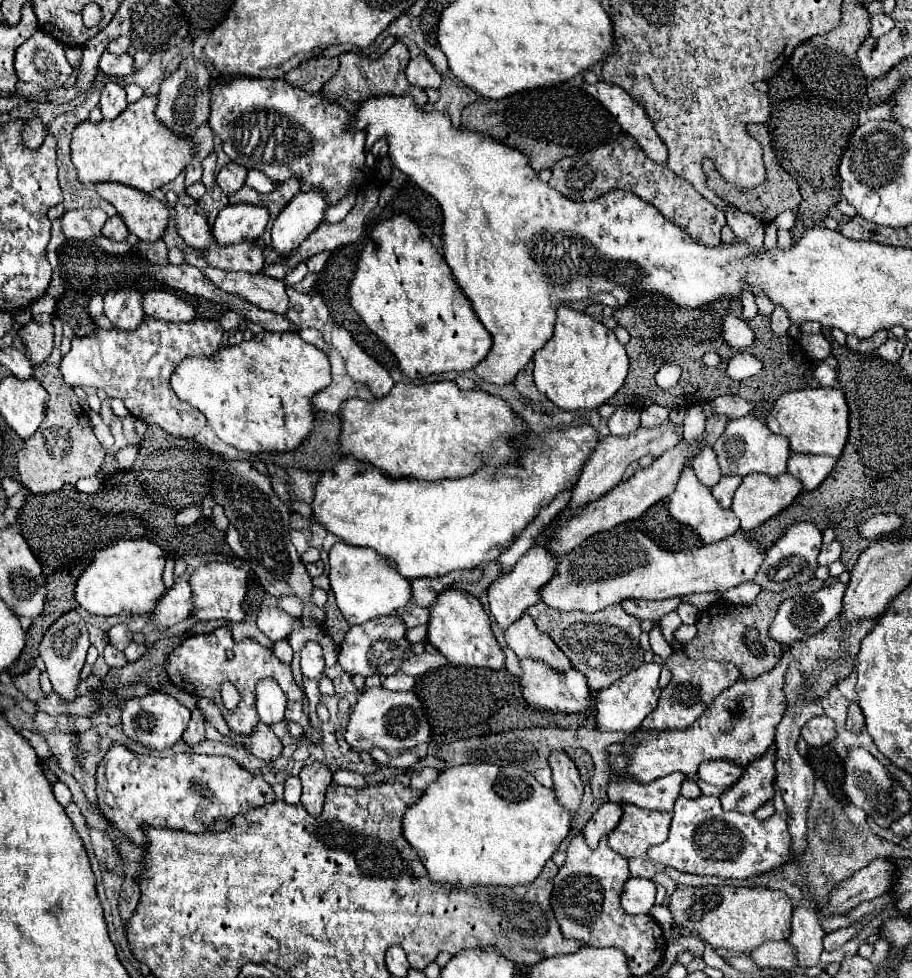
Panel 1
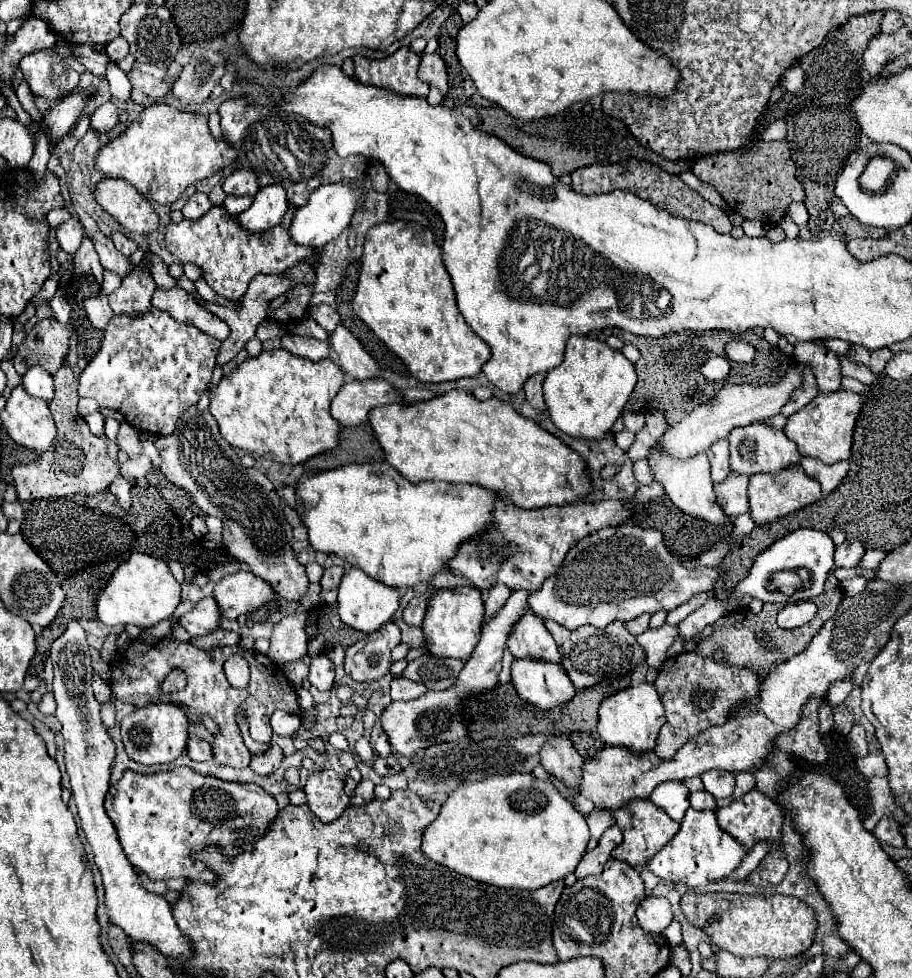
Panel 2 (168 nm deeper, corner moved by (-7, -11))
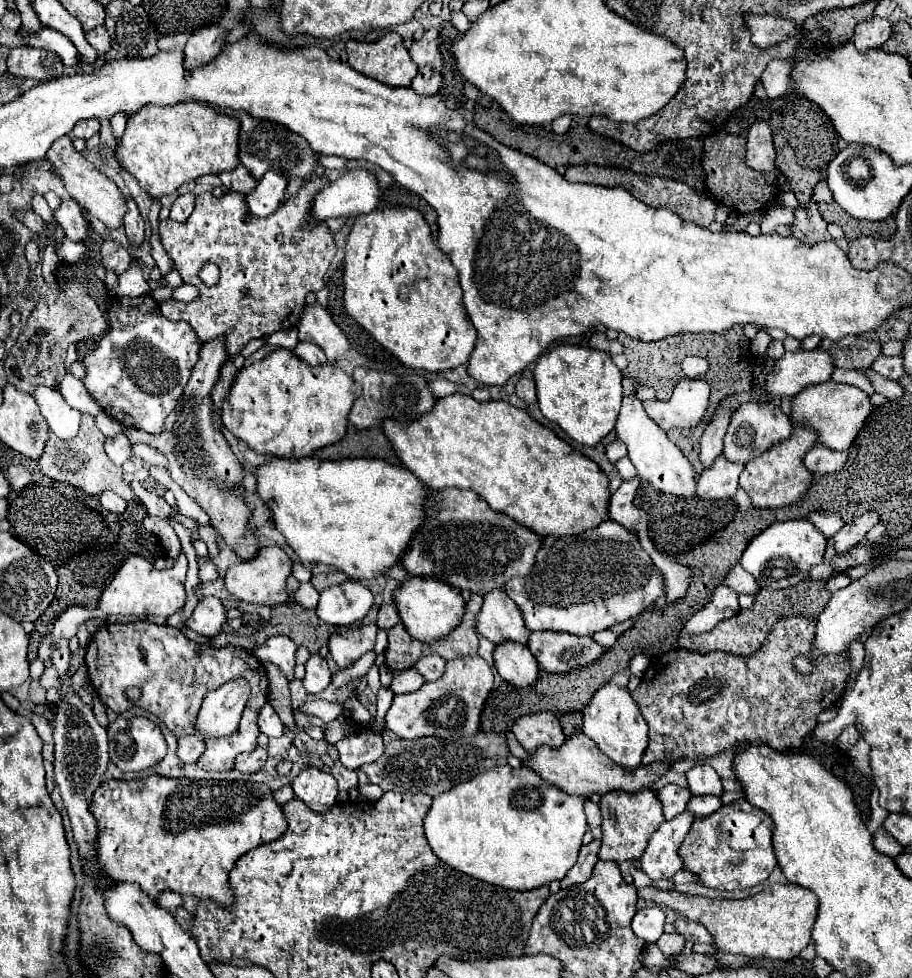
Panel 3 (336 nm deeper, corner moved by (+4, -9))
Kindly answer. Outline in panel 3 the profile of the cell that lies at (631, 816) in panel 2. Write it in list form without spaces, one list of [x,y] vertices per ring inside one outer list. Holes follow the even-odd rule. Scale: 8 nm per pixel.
[[[645,789],[639,793],[627,793],[627,791],[611,791],[599,799],[601,815],[603,815],[603,845],[599,849],[601,861],[635,861],[645,851],[645,845],[649,843],[649,837],[659,829],[659,825],[665,821],[661,811],[661,801],[657,799],[655,791]]]

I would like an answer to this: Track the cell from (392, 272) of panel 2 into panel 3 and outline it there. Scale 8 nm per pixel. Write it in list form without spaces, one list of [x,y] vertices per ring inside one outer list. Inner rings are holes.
[[[385,207],[357,217],[345,247],[345,311],[405,367],[431,373],[465,365],[475,347],[475,327],[461,301],[459,277],[445,253],[433,243],[423,215],[411,207]]]

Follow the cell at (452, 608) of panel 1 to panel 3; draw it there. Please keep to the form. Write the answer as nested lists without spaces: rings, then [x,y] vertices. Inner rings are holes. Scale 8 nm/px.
[[[411,577],[403,581],[395,591],[395,605],[407,633],[417,641],[437,641],[437,637],[445,637],[445,633],[461,621],[461,613],[465,613],[465,599],[457,587],[427,577]]]

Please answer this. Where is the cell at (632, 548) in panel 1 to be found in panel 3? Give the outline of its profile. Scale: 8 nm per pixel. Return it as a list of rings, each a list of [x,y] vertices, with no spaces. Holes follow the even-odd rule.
[[[607,519],[581,535],[565,535],[553,545],[543,545],[537,553],[537,563],[531,575],[507,581],[505,591],[521,609],[527,629],[591,635],[615,623],[637,617],[639,613],[649,609],[657,597],[665,595],[665,579],[641,547],[639,537],[633,531],[625,529],[621,523]]]

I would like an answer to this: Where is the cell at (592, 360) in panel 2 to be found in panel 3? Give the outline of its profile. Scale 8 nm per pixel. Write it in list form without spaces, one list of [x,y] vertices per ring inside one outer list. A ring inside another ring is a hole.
[[[561,343],[541,355],[535,365],[537,401],[541,413],[559,425],[573,441],[597,445],[613,427],[621,409],[621,371],[605,351]]]

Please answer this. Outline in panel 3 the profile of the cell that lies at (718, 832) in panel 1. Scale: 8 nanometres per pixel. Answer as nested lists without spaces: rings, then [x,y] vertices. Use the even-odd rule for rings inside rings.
[[[685,811],[671,821],[665,821],[657,833],[649,839],[647,849],[641,855],[641,871],[647,873],[653,881],[671,879],[675,873],[683,869],[683,859],[679,847],[683,845],[689,829],[693,825],[693,813]]]

